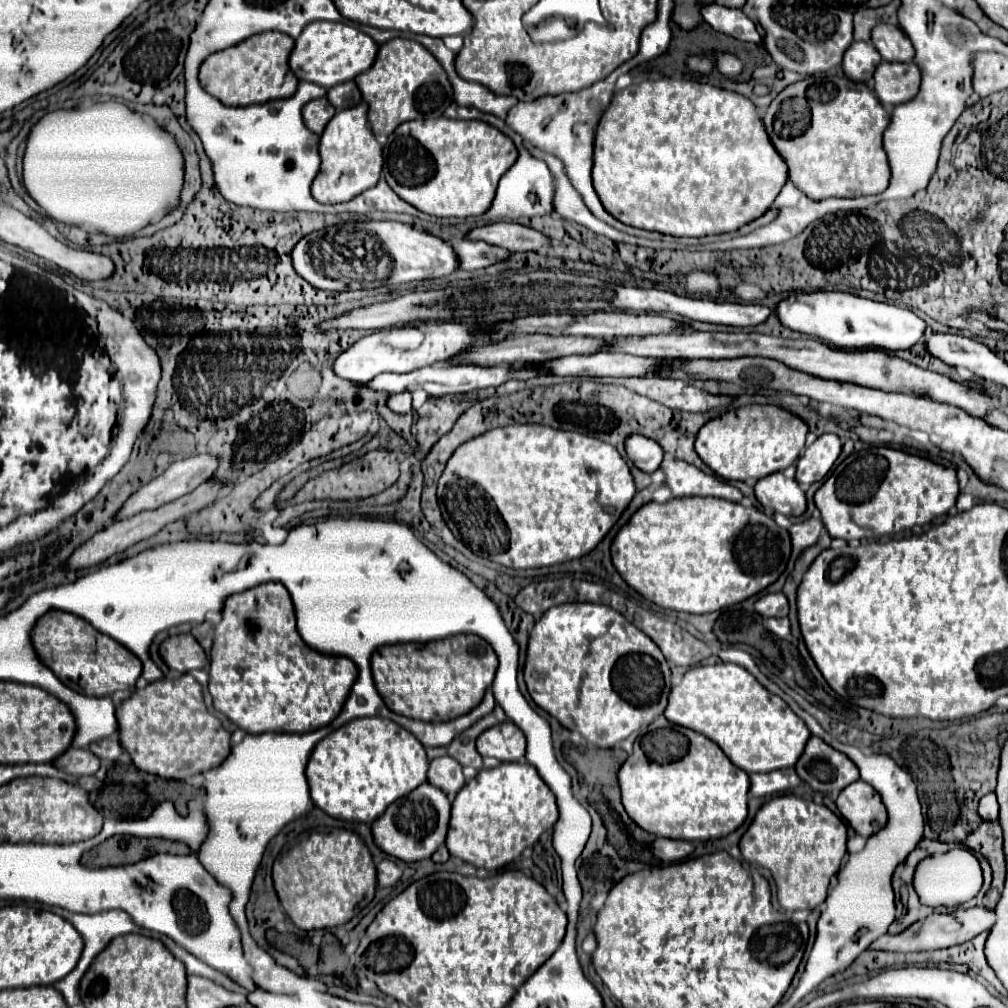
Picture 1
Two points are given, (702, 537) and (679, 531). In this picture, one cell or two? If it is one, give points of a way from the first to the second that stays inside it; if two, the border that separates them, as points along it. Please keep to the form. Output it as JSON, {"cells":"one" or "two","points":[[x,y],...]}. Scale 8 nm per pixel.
{"cells":"one","points":[[691,533]]}

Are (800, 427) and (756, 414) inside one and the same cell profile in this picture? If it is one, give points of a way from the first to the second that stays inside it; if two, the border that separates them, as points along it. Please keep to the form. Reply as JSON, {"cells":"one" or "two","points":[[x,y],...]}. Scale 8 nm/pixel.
{"cells":"one","points":[[782,420]]}

